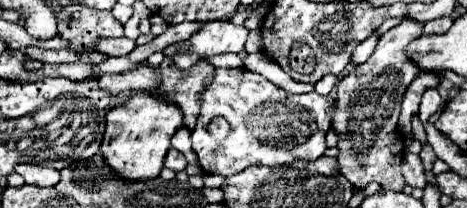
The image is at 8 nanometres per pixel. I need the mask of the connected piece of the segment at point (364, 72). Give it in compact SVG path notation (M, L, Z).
M403 18L403 22L385 32L371 58L355 66L335 88L335 114L331 128L337 136L347 136L349 142L339 142L339 174L343 174L355 188L365 188L369 182L381 184L385 190L403 192L405 180L401 174L403 142L397 132L397 118L407 86L419 74L419 68L405 56L405 46L423 34L423 24Z

